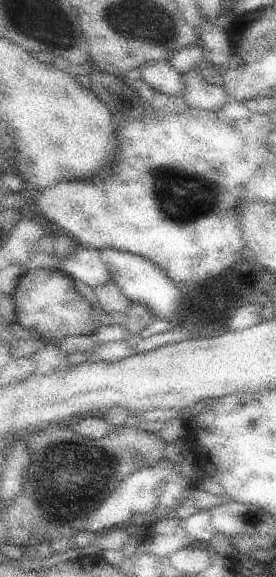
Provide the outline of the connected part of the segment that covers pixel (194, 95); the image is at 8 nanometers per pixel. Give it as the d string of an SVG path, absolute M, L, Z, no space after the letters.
M195 67L182 73L183 77L183 101L185 109L198 108L216 112L227 101L225 87L209 84L202 75L201 69Z

